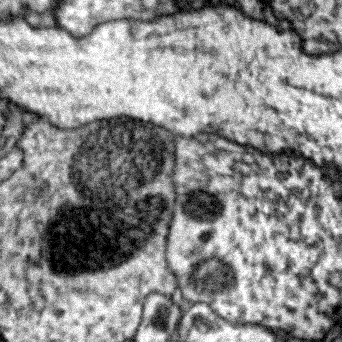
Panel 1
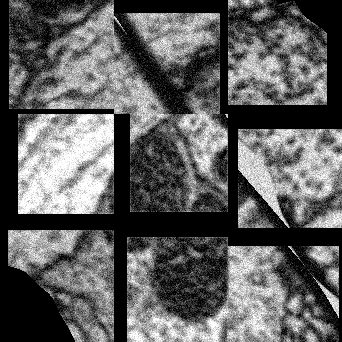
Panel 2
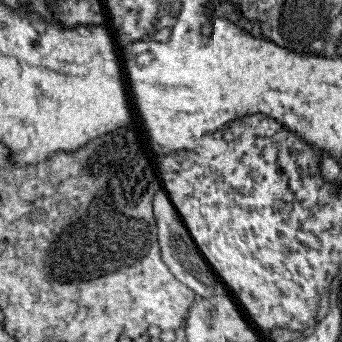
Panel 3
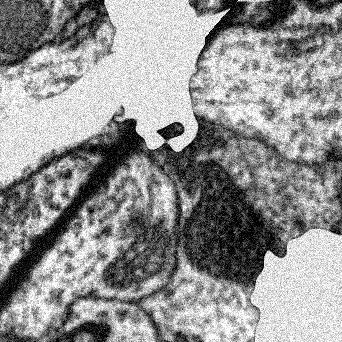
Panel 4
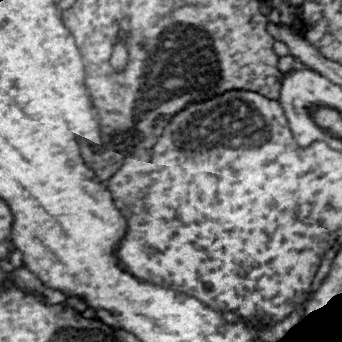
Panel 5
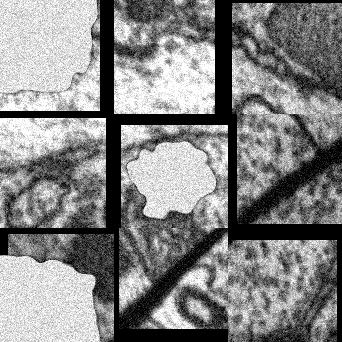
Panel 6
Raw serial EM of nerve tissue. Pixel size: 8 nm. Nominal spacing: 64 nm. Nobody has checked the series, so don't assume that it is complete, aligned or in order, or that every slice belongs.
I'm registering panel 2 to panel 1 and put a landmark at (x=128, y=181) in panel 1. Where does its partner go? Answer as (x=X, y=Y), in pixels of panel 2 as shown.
(x=175, y=191)

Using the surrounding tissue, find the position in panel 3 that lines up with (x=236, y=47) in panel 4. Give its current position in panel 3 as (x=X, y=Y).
(x=84, y=47)

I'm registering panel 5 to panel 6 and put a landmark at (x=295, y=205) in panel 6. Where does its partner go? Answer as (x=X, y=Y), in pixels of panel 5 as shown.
(x=258, y=255)

